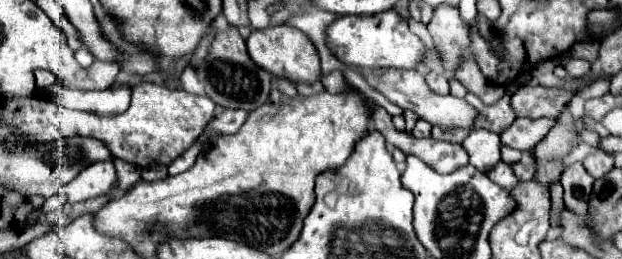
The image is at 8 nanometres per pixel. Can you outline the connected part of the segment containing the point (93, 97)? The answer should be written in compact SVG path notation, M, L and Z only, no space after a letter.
M52 85L46 89L56 101L68 109L94 113L120 113L130 105L128 87L110 87L103 91L84 91L66 89L62 85Z

